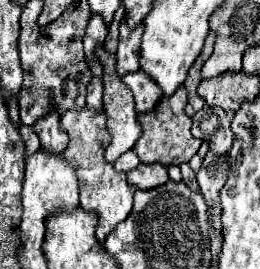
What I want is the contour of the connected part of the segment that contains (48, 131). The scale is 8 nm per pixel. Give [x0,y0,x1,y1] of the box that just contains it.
[33,112,67,154]

